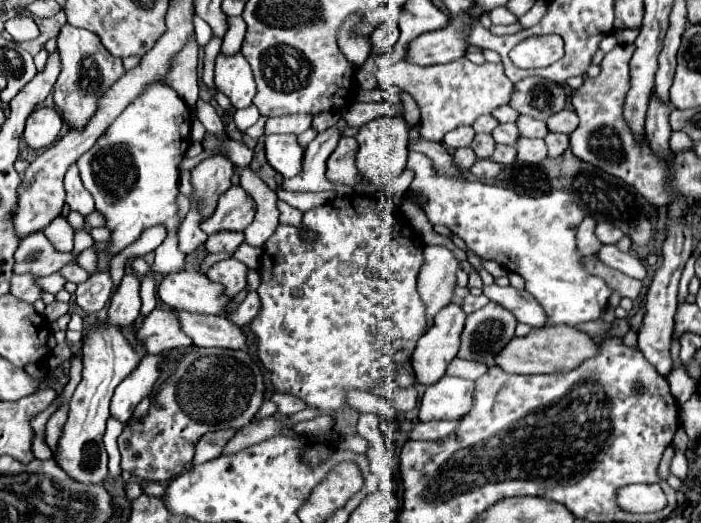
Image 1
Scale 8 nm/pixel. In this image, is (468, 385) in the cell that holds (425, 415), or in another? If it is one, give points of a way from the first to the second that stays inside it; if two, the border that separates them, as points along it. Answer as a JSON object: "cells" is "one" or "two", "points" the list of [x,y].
{"cells":"one","points":[[457,396],[467,384]]}

